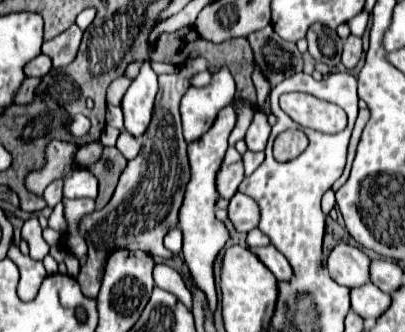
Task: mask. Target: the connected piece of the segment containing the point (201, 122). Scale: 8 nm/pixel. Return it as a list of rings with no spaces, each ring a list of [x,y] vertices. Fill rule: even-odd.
[[[226,66],[212,74],[212,80],[204,88],[188,88],[180,102],[180,116],[186,142],[198,140],[210,130],[218,112],[236,98],[234,78]]]

